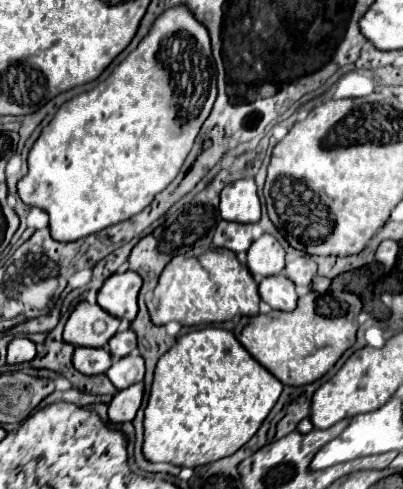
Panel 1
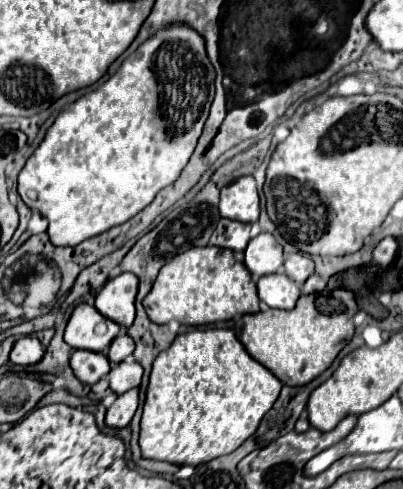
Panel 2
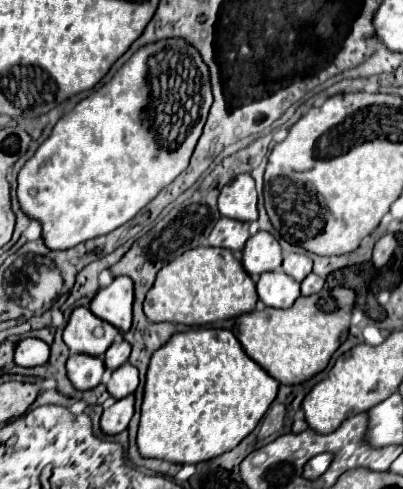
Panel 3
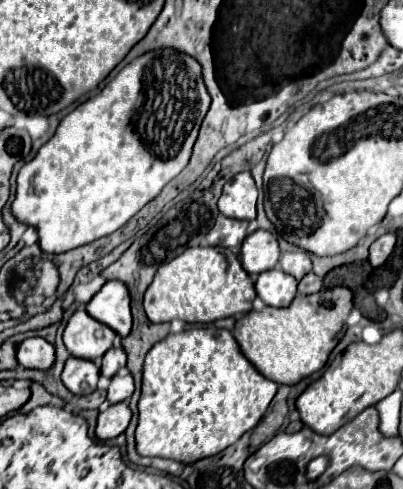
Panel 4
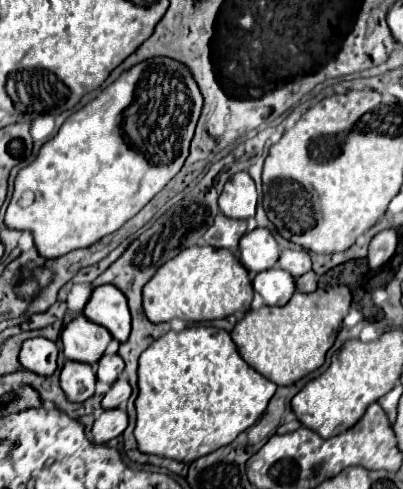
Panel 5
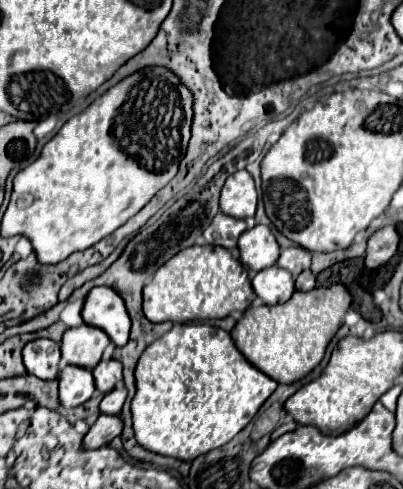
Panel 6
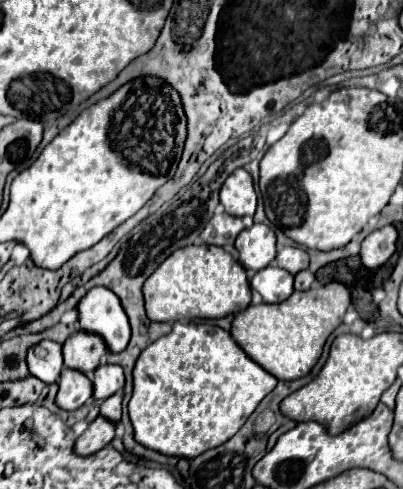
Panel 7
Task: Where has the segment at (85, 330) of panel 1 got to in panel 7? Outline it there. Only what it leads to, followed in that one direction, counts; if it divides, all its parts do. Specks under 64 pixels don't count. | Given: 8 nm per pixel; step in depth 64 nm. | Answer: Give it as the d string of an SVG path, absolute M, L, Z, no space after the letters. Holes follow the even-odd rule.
M76 332L66 340L62 350L64 350L64 368L92 376L92 372L100 366L100 356L104 354L106 346L104 342L100 342L98 336L92 336L88 332Z

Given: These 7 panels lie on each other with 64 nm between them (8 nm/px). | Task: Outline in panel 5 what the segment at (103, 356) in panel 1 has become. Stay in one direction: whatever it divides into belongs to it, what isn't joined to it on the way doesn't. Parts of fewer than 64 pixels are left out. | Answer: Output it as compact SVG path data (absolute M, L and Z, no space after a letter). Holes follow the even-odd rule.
M66 362L60 372L60 388L64 390L68 402L80 404L94 394L96 374L90 364Z

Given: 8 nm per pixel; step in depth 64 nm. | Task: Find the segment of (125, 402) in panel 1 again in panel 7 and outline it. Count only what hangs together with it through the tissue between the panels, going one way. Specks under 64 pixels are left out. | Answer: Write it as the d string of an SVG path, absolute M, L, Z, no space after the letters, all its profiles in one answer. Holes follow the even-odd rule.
M98 416L88 430L76 440L74 444L74 454L78 456L90 456L100 452L104 446L108 446L114 438L114 424L104 420L102 416Z

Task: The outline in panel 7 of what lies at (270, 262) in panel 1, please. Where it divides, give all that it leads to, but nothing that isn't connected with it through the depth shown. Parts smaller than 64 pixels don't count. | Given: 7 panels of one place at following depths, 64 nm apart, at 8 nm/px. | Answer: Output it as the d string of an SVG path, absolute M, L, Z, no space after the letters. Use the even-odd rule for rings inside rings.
M254 224L252 228L244 228L244 232L240 232L240 236L236 238L236 250L240 254L240 264L246 268L246 270L262 270L266 268L274 258L276 258L276 236L274 236L274 230L268 228L266 224Z

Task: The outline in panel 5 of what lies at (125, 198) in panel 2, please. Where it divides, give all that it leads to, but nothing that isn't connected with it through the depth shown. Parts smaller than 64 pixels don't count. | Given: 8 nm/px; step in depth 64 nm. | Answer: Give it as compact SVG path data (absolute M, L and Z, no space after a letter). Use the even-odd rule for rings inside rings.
M152 58L132 66L128 74L122 74L92 102L74 112L60 126L58 134L40 148L36 160L18 172L4 224L10 230L32 232L38 254L48 260L88 248L116 232L180 172L188 156L200 108L200 90L182 64L168 58Z

